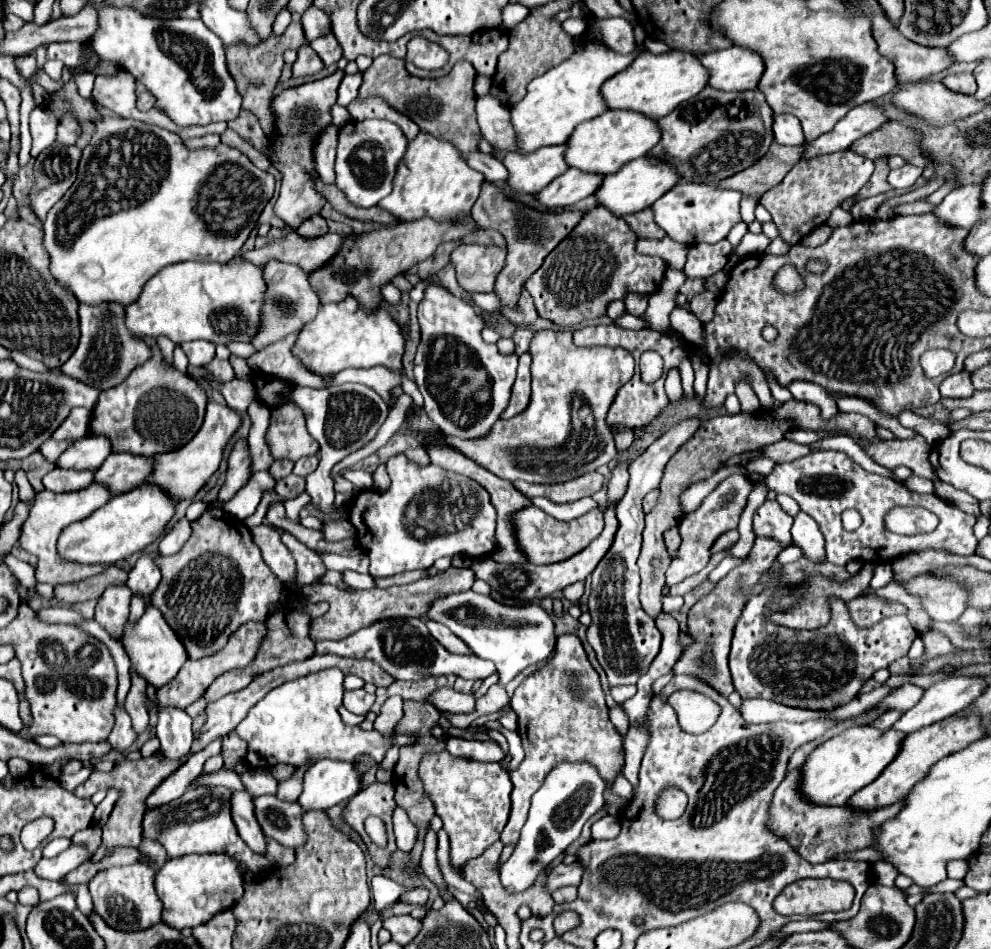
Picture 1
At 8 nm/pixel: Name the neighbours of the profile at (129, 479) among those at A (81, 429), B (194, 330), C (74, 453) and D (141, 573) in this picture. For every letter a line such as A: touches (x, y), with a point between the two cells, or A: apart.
A: apart
B: apart
C: touches (103, 461)
D: apart

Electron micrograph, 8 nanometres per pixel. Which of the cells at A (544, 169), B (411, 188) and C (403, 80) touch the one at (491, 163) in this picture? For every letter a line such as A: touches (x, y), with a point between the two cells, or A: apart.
A: touches (506, 168)
B: touches (472, 167)
C: touches (471, 152)

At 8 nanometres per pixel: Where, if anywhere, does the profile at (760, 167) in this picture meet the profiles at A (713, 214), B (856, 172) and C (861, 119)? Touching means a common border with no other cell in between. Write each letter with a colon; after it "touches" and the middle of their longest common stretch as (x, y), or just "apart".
A: touches (730, 189)
B: touches (781, 180)
C: touches (800, 152)

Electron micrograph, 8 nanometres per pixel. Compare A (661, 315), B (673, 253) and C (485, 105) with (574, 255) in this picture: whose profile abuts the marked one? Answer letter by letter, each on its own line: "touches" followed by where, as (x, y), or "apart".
A: touches (660, 283)
B: touches (650, 254)
C: apart

